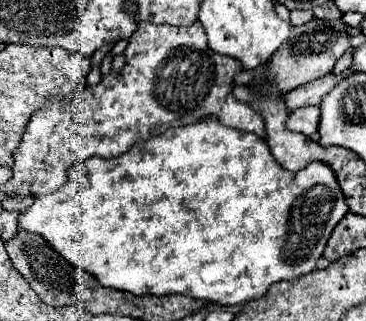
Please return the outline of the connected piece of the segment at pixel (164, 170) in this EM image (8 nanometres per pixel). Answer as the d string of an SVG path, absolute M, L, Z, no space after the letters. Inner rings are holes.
M212 117L212 119L200 121L200 123L172 127L158 137L152 137L148 141L140 141L140 143L132 145L130 151L120 157L112 157L112 159L90 157L84 163L74 165L72 169L68 169L66 185L54 193L36 197L34 203L18 217L18 227L44 237L48 241L48 245L58 255L62 255L68 263L72 263L80 271L94 275L100 281L100 285L104 285L104 287L128 291L134 295L180 293L180 295L188 295L188 297L202 299L202 301L216 303L216 305L238 305L238 303L246 303L246 301L262 297L272 283L296 281L300 275L314 271L316 261L322 257L324 247L326 247L334 227L340 223L340 219L346 213L348 213L346 199L342 195L342 189L336 181L334 171L328 165L322 165L316 161L298 173L288 173L284 167L280 167L274 161L264 139L256 137L254 133L242 133L238 129L230 129L226 125L220 125L220 121L216 121L216 117ZM286 241L288 241L288 251L282 251Z

